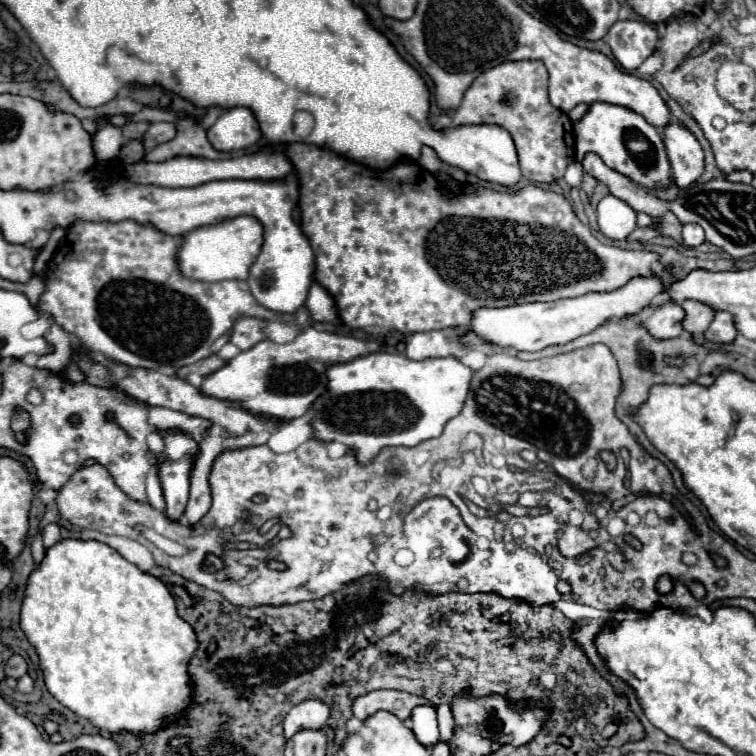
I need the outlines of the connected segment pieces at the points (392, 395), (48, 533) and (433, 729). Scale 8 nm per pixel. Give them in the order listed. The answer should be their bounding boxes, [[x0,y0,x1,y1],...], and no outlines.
[[310,351,474,465],[44,523,60,547],[412,705,440,747]]

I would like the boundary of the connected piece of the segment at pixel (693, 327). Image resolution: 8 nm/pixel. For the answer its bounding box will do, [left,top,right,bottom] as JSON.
[680,301,716,335]

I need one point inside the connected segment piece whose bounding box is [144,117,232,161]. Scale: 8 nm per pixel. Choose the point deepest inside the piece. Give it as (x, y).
(191, 140)

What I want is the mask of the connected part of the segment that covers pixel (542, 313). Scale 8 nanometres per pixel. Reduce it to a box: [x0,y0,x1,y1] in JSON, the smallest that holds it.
[470,277,664,351]

